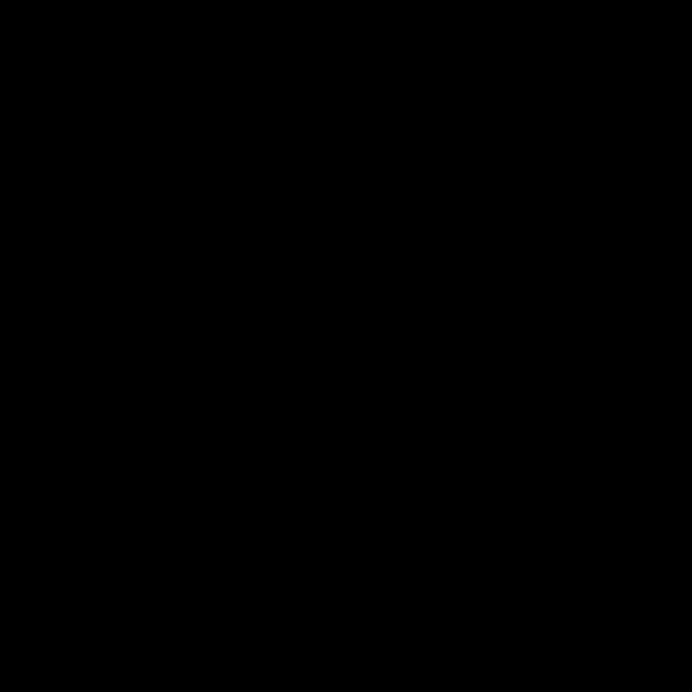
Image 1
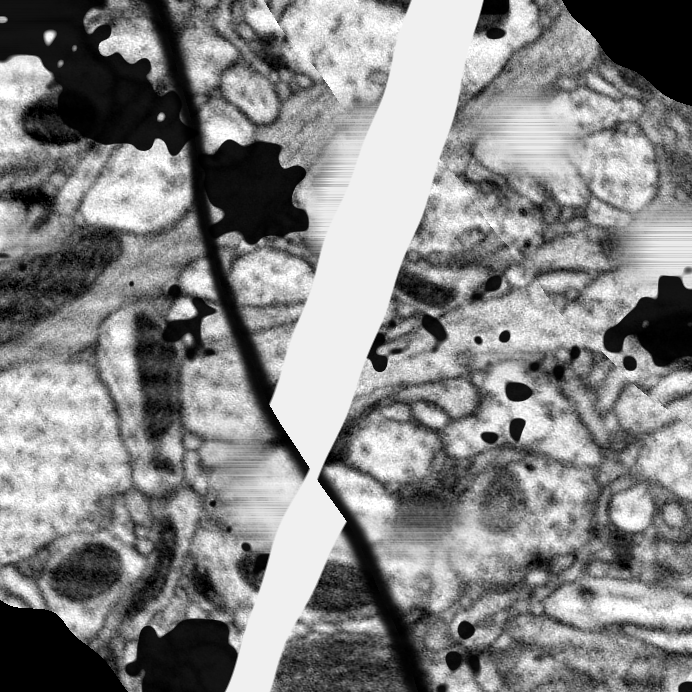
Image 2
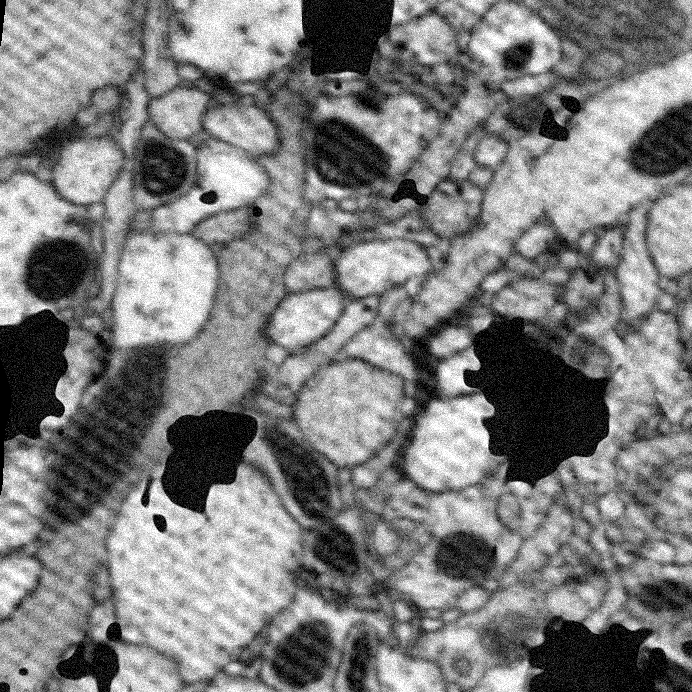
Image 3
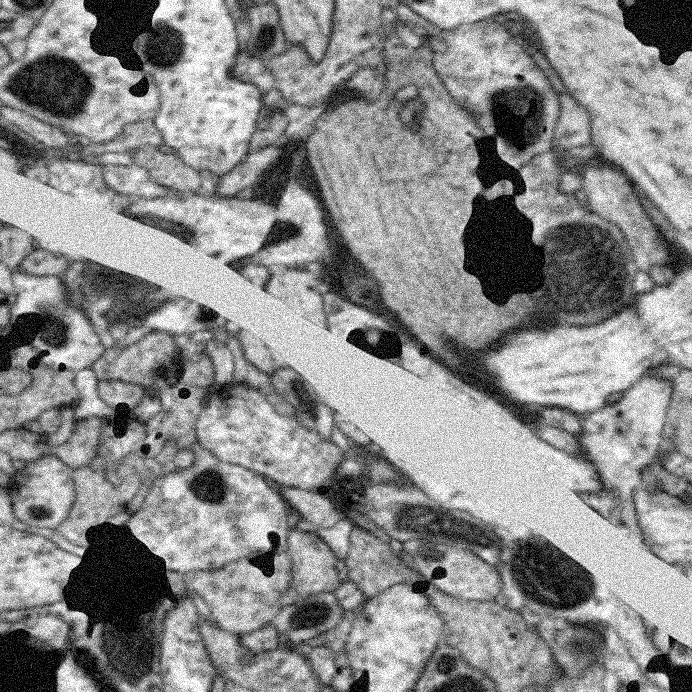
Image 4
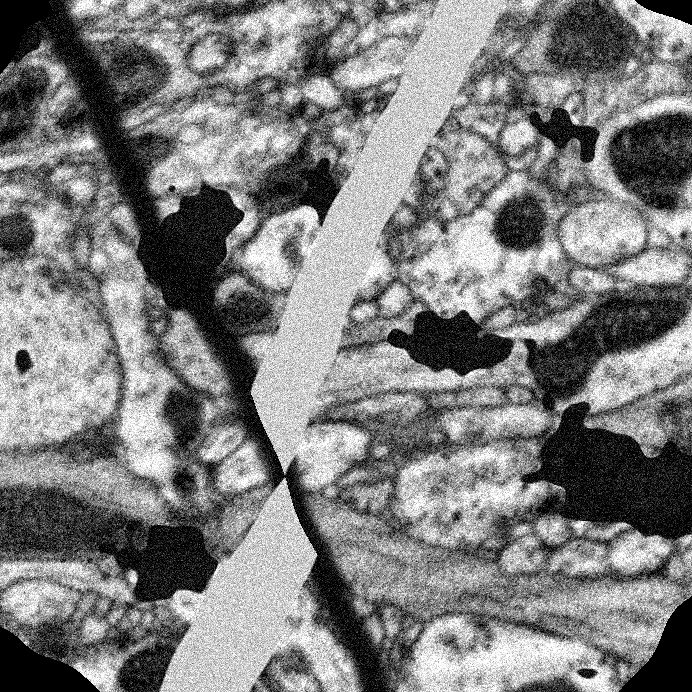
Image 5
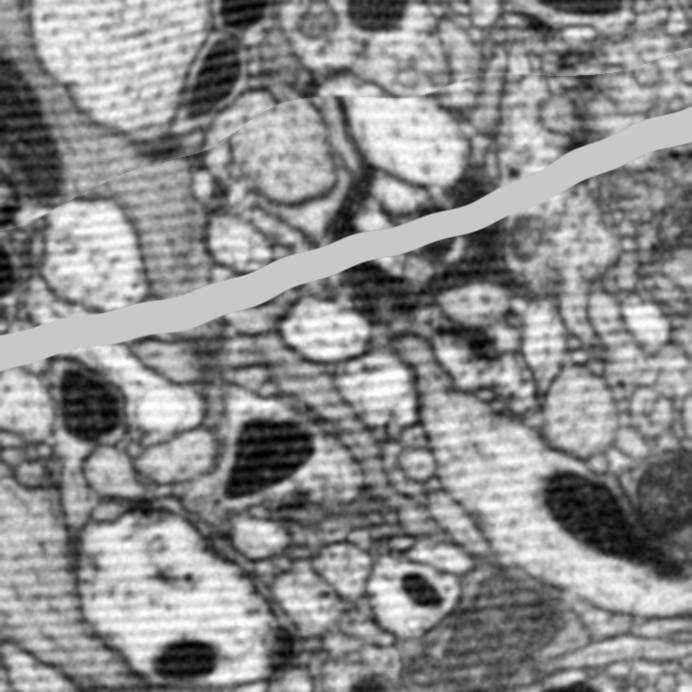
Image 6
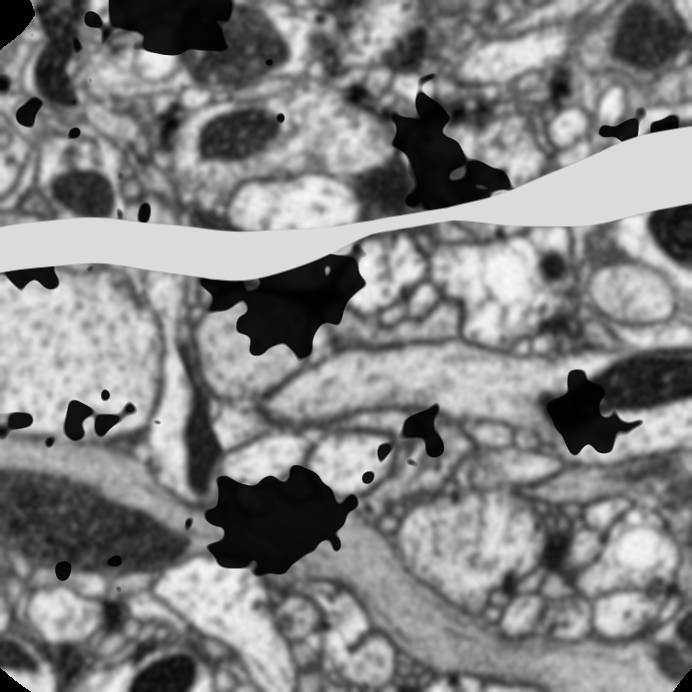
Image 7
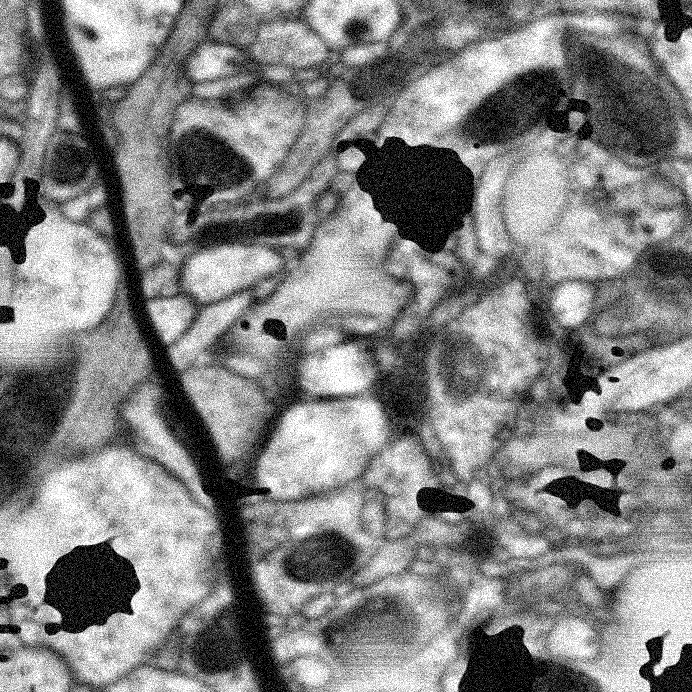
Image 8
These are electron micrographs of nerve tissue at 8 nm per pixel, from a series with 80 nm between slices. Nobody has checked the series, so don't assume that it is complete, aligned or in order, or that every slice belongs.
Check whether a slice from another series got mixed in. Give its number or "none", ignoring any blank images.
4

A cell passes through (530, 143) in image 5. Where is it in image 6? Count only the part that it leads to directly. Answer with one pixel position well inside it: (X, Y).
(649, 325)

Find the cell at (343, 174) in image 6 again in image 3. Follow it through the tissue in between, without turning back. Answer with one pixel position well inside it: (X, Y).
(377, 344)

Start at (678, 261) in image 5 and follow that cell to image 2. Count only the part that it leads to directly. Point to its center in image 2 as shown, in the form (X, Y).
(669, 387)

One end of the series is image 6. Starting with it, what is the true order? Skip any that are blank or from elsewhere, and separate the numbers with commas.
6, 3, 8, 2, 7, 5

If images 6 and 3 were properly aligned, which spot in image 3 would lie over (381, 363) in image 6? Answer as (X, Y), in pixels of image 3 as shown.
(450, 237)

